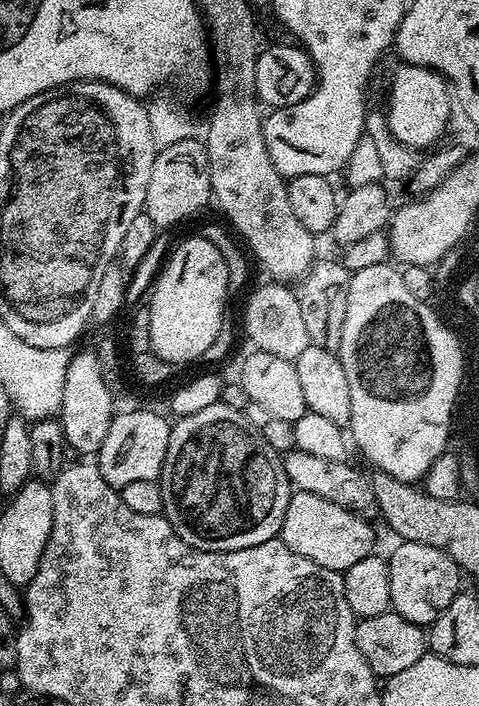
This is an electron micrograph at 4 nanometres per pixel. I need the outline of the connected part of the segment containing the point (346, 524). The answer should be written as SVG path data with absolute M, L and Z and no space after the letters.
M296 490L289 495L279 539L290 546L294 554L302 554L302 558L310 558L310 562L318 562L318 566L326 566L326 570L343 574L354 562L373 555L376 532L364 520L367 519L361 513L326 502L326 498L318 498L318 494Z

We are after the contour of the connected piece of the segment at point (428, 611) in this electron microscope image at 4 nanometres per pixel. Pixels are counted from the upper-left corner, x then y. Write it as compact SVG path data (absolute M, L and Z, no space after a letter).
M405 540L397 543L392 556L387 557L390 570L390 598L391 611L398 613L402 618L421 626L431 626L454 602L456 593L461 591L462 573L460 567L442 550L434 550L434 546L426 546L422 542Z

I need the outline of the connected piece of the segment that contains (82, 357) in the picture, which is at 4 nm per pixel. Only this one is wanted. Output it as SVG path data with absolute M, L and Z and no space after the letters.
M90 349L73 353L66 372L66 383L63 386L58 413L58 419L63 426L65 445L71 451L74 449L90 456L99 453L116 413L113 399L115 400L115 397L105 382L97 351Z

